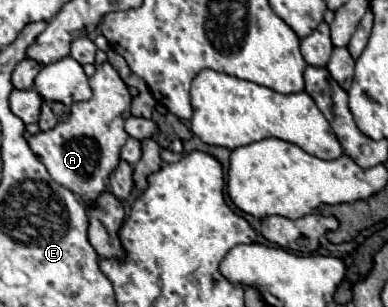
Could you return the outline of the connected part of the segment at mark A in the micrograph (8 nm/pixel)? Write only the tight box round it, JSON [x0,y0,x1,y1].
[24,62,132,206]

